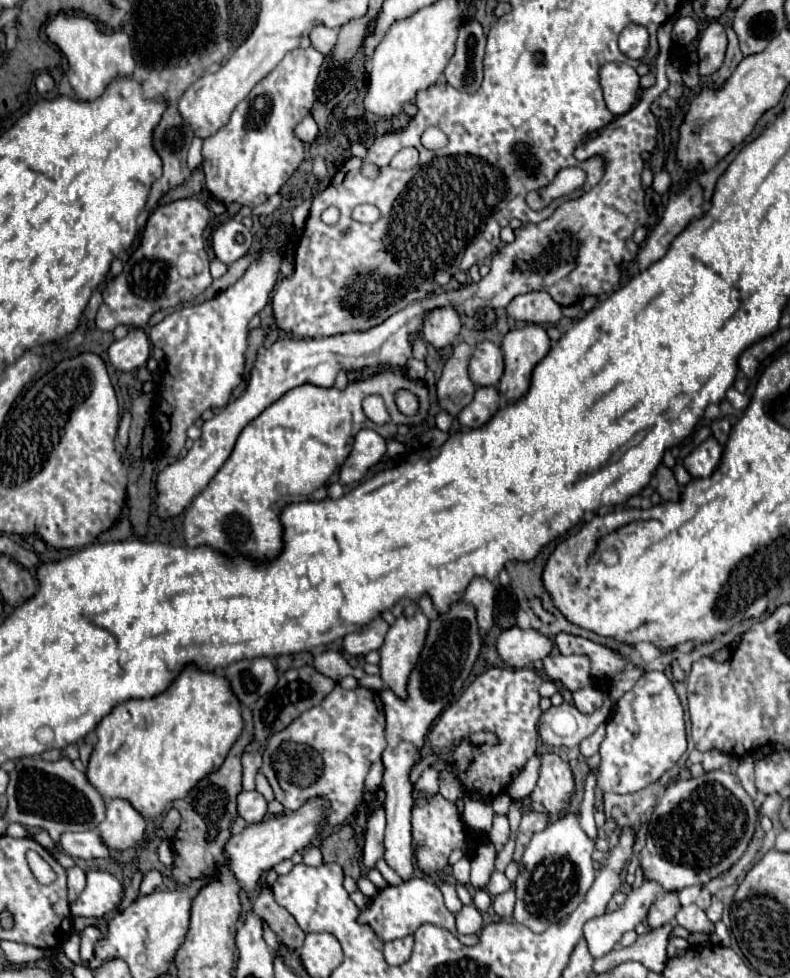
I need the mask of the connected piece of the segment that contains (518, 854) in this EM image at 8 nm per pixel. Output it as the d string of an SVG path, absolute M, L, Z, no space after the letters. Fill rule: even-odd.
M534 809L522 813L522 823L516 831L516 849L514 849L514 857L512 857L516 863L520 863L524 847L530 843L532 835L536 831L542 831L546 825L548 825L548 813L538 813Z

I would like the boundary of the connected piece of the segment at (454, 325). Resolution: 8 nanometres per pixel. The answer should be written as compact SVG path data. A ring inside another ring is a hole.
M442 307L442 309L434 309L428 313L426 321L424 321L424 329L422 329L422 339L436 347L448 347L456 341L458 333L460 333L460 317L452 307Z

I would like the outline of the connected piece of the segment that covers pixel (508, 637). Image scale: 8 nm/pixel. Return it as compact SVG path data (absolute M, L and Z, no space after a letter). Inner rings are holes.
M512 627L502 631L496 649L504 665L510 663L510 667L520 669L520 667L532 667L534 661L550 655L552 641L534 629L522 631L518 627Z

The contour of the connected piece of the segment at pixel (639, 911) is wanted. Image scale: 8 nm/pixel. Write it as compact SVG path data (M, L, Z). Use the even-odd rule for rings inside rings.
M644 879L644 883L638 889L632 889L628 893L622 907L618 907L612 913L604 913L602 917L590 919L584 925L584 939L590 947L592 957L602 957L608 951L612 951L626 931L642 923L658 891L660 885L656 881Z

